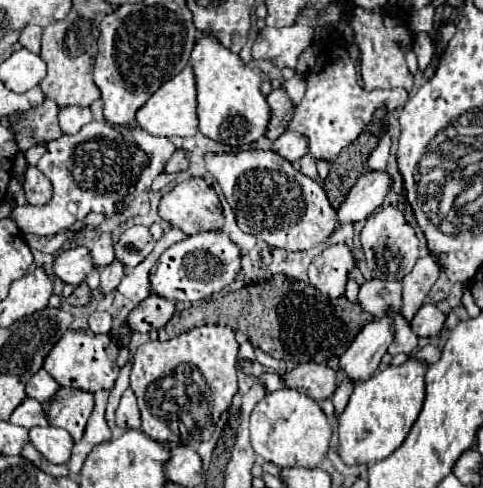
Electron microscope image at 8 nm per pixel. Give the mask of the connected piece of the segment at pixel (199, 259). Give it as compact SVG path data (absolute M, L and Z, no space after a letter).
M220 229L216 231L200 231L196 235L186 237L178 245L172 245L162 253L158 265L150 273L152 293L166 297L170 301L202 301L222 289L226 289L242 271L242 249Z

